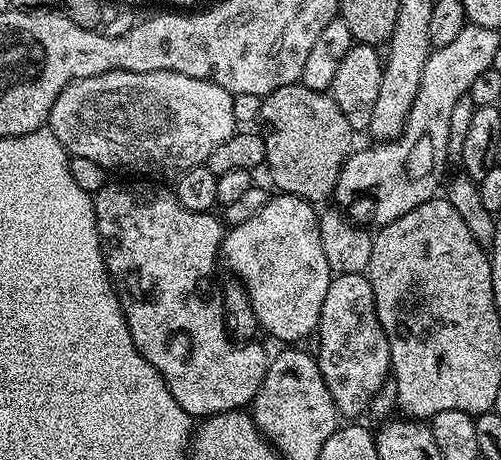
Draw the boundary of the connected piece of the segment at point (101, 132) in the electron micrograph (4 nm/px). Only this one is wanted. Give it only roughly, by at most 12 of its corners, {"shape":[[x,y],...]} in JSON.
{"shape":[[184,73],[68,84],[48,127],[107,172],[177,177],[234,135]]}

